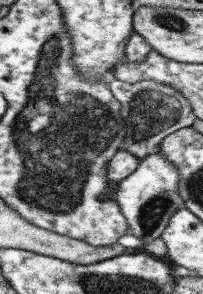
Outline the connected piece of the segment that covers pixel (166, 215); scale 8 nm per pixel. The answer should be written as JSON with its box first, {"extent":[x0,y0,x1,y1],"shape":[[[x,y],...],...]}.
{"extent":[115,147,184,251],"shape":[[[160,147],[143,157],[138,167],[128,177],[119,181],[118,185],[115,185],[115,199],[128,222],[129,232],[143,241],[137,251],[144,251],[148,243],[161,237],[172,214],[184,207],[184,200],[177,187],[179,187],[177,167],[172,167],[171,161],[163,156]]]}

